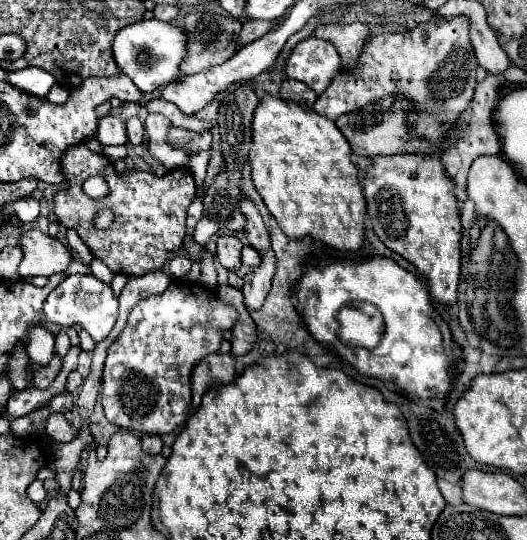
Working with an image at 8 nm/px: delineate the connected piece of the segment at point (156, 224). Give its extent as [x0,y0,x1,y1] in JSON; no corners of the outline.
[54,144,196,276]

